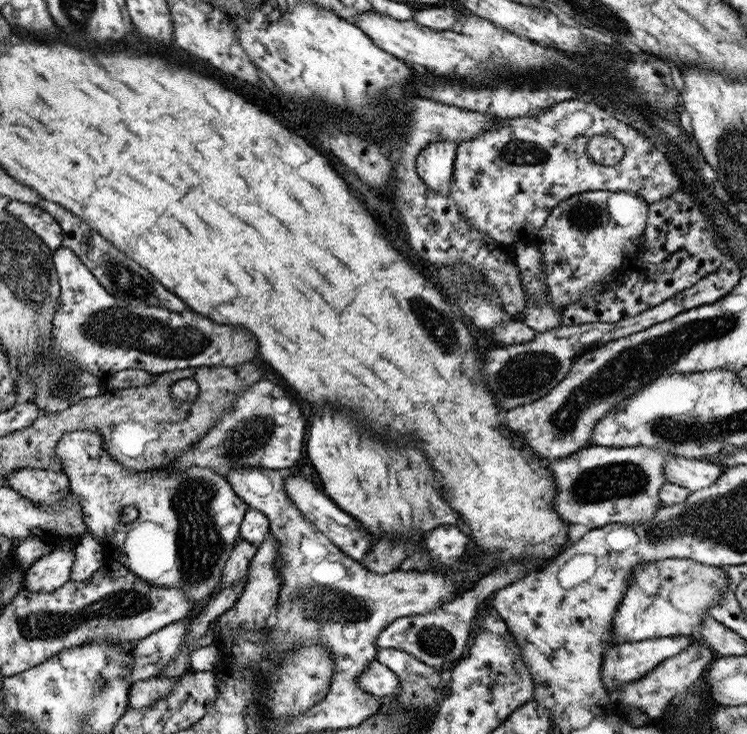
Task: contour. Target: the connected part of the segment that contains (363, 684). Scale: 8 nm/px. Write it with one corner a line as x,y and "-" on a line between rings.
377,660
369,662
368,668
358,676
358,685
362,691
374,696
386,696
400,690
400,681
392,670

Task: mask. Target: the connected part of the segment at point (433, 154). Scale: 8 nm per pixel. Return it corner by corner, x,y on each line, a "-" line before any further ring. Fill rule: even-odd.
438,141
424,146
415,161
416,173
428,189
442,196
450,193
458,143

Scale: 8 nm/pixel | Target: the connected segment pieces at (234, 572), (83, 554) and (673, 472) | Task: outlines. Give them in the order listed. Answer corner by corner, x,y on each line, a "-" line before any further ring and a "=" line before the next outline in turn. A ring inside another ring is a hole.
239,538
233,546
232,552
225,562
219,588
230,587
236,584
249,569
249,564
257,551
257,545
246,542
243,538
=
89,531
77,540
70,581
84,582
103,565
103,547
=
674,455
663,464
663,475
668,483
696,492
710,486
722,474
724,467
708,460
688,459

